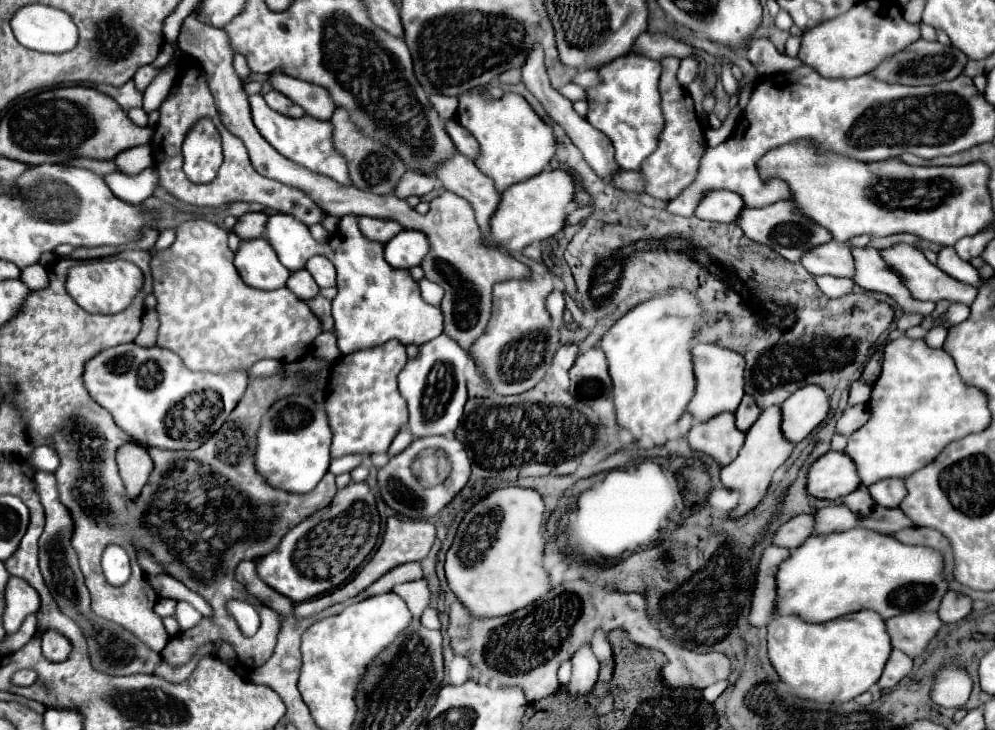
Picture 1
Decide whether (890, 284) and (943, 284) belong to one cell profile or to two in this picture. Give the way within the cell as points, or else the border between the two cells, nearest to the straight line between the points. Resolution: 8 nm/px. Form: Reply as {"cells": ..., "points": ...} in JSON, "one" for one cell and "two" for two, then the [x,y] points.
{"cells":"two","points":[[880,251],[882,258],[886,260],[894,272],[899,274],[906,288],[916,300],[932,301],[935,303]]}

